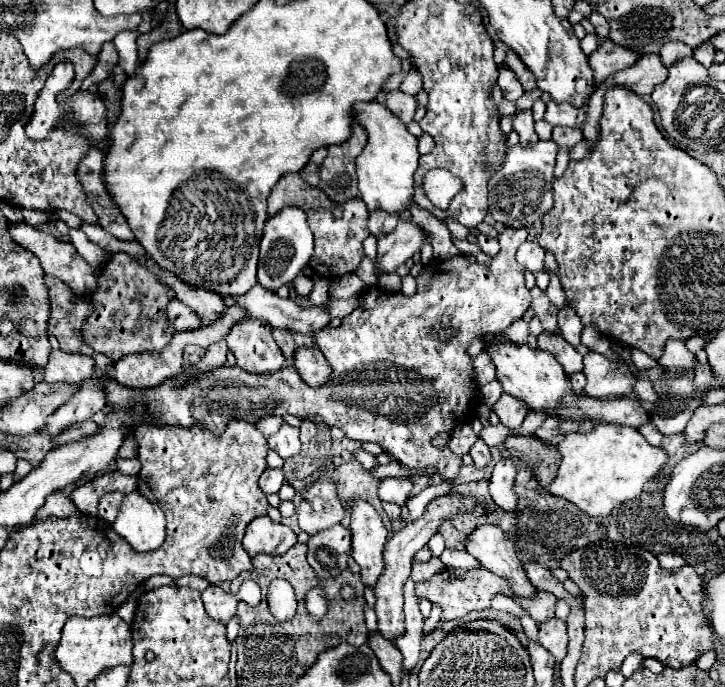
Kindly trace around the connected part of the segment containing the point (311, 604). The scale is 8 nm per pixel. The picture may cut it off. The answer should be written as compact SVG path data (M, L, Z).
M315 587L308 591L306 609L314 618L324 618L324 614L328 610L328 602L321 587Z

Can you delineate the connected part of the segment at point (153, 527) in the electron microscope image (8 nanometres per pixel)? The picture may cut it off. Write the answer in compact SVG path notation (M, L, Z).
M140 492L124 496L118 518L112 528L136 550L156 550L166 538L166 518L158 504L144 498Z

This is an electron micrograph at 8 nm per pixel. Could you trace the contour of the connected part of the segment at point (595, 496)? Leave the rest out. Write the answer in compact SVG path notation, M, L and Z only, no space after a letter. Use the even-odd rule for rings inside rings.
M598 424L590 432L566 432L556 444L560 454L560 468L554 482L546 488L538 486L538 492L560 496L576 504L588 516L608 516L616 506L638 498L642 486L652 480L668 456L664 450L650 446L644 436L622 424Z

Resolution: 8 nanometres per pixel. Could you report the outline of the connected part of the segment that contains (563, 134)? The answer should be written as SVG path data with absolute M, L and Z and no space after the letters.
M554 128L552 140L562 148L572 148L582 140L582 132L580 128Z

